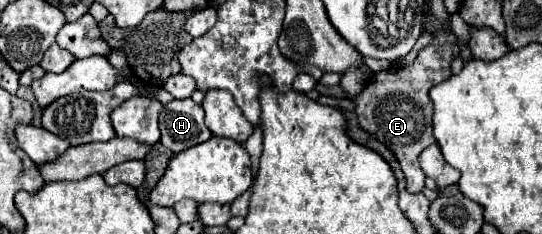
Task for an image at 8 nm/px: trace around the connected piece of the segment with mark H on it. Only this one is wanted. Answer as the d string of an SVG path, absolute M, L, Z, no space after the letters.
M191 98L173 100L165 104L159 116L159 130L159 142L175 154L195 144L201 144L213 136L203 122L203 108Z

